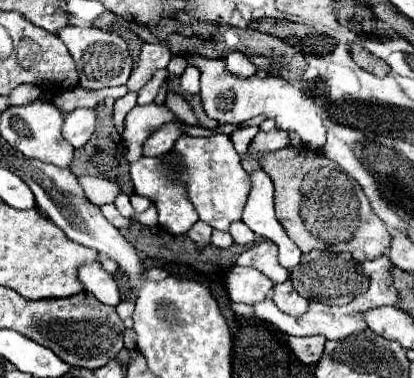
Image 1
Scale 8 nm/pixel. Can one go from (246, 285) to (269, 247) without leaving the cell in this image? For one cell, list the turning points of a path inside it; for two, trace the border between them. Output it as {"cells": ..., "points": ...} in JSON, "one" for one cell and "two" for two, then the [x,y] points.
{"cells":"two","points":[[251,269],[254,268],[258,271],[261,271],[263,274],[265,274],[266,277],[269,277],[274,283]]}

